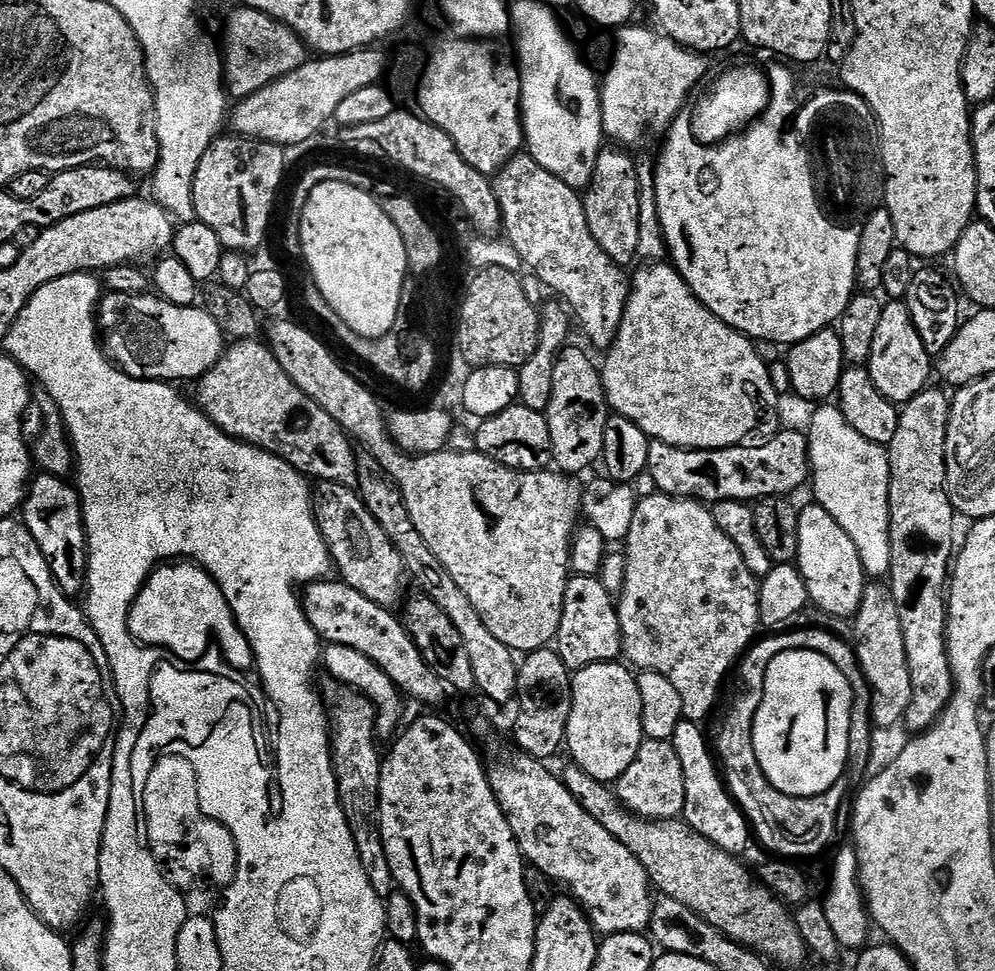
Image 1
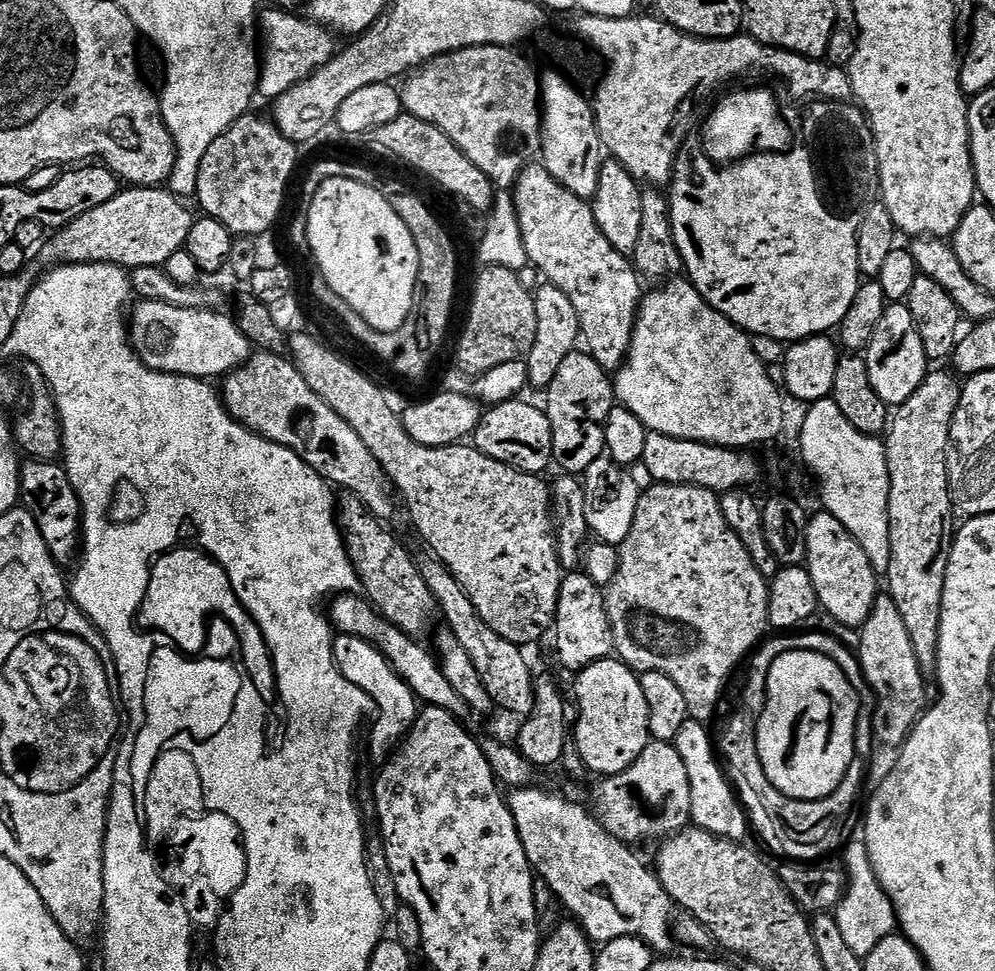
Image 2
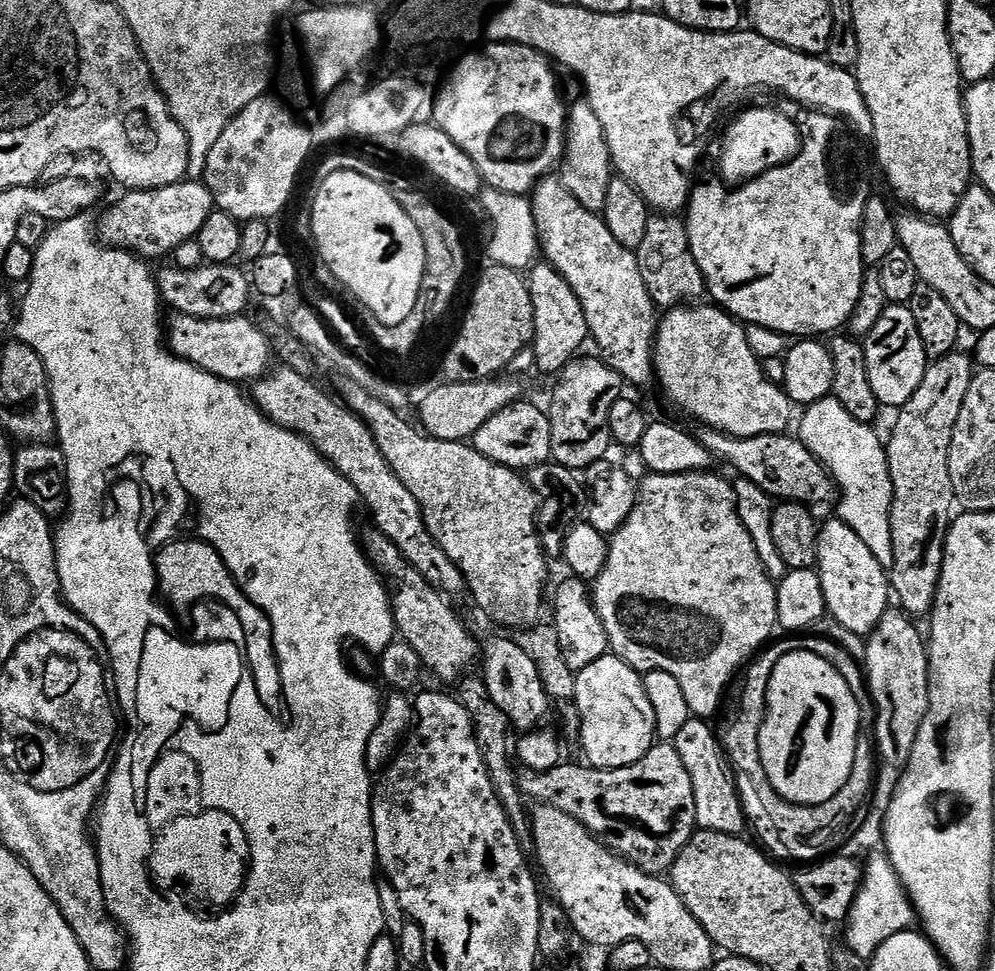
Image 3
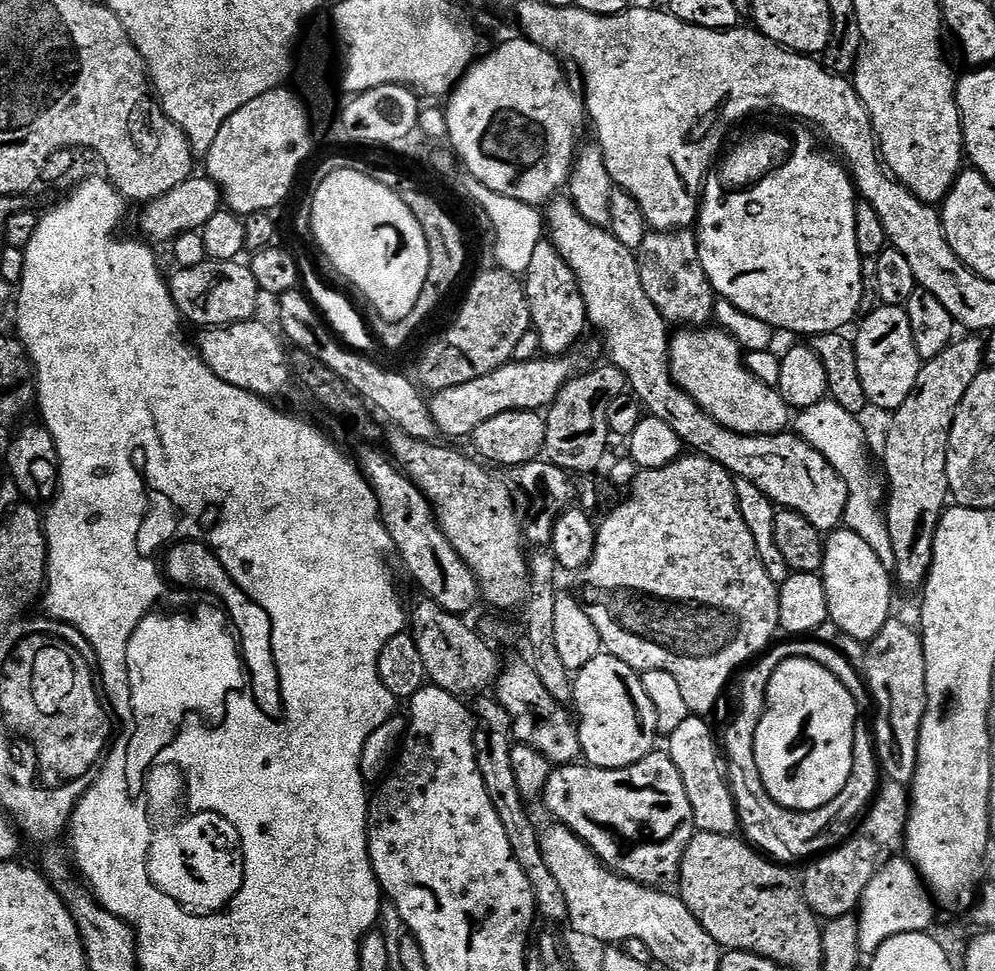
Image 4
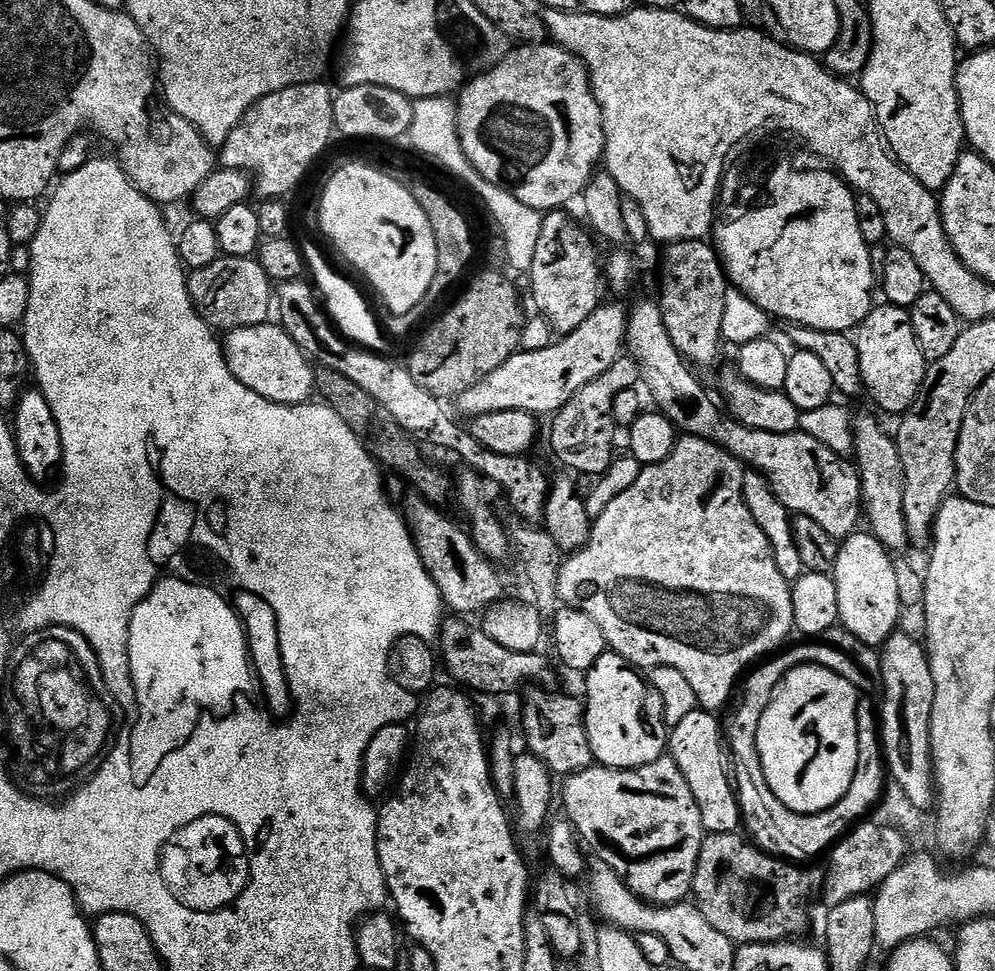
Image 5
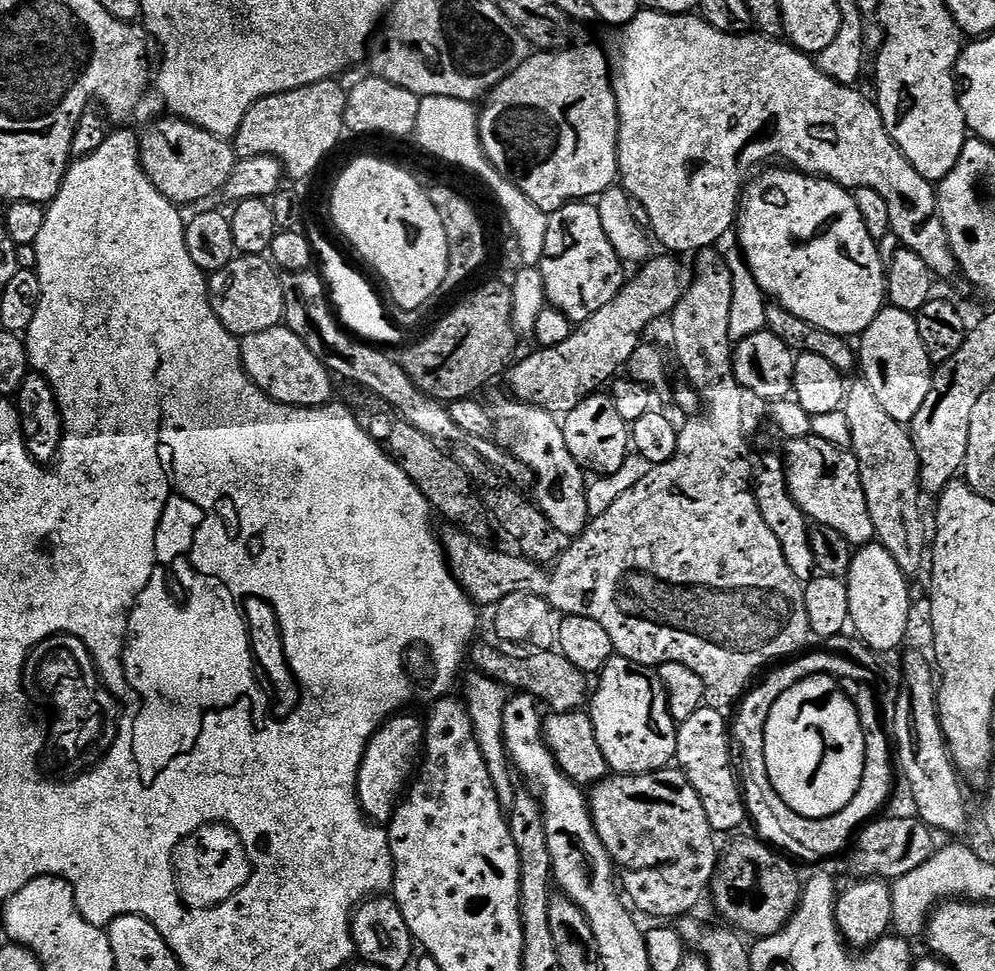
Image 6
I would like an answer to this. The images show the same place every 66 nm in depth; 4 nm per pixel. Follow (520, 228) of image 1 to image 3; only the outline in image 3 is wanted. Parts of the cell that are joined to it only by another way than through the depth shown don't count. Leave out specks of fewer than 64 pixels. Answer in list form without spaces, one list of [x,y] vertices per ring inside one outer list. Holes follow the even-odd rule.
[[[556,178],[541,180],[530,196],[539,232],[539,247],[543,254],[548,255],[545,256],[547,263],[567,278],[574,294],[582,302],[588,334],[591,343],[596,343],[599,358],[623,376],[629,385],[653,383],[658,308],[650,298],[650,290],[646,290],[646,282],[642,282],[642,270],[638,270],[636,253],[622,246],[622,242],[610,234],[603,215],[586,210],[586,206],[582,206],[582,202],[578,202],[578,198],[574,198],[574,194],[570,194],[559,179],[552,179]]]

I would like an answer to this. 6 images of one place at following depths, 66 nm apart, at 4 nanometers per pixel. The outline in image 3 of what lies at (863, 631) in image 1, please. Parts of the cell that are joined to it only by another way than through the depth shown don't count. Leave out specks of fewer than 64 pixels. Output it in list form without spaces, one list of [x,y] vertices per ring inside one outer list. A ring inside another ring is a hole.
[[[890,610],[878,622],[878,626],[867,637],[862,655],[862,667],[868,678],[868,691],[872,693],[872,700],[876,704],[874,719],[876,719],[876,740],[880,743],[878,756],[881,761],[898,769],[908,767],[908,759],[912,757],[914,742],[918,738],[918,730],[928,713],[928,645],[925,637],[912,624],[903,611]]]

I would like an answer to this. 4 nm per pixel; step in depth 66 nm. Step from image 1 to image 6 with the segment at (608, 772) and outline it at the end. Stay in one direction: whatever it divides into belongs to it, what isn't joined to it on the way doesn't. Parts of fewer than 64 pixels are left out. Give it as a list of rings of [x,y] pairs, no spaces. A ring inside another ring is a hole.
[[[613,655],[611,660],[605,662],[598,673],[594,691],[590,696],[590,719],[596,745],[604,755],[604,761],[609,769],[616,774],[637,776],[643,772],[658,772],[667,769],[673,763],[676,755],[676,729],[672,716],[668,713],[667,699],[660,698],[656,704],[657,689],[643,676],[643,671],[637,670],[632,661],[625,660],[623,656]]]

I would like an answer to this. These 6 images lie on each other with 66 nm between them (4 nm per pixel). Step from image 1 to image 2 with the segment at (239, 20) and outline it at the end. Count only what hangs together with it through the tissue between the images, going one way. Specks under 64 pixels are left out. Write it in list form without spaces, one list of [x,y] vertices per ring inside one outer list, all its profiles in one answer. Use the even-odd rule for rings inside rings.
[[[276,6],[266,8],[258,16],[260,32],[264,35],[264,56],[262,52],[258,92],[261,97],[267,92],[276,92],[281,96],[294,85],[309,80],[320,68],[325,68],[335,59],[338,55],[337,37],[315,19],[303,20],[295,11],[281,10]]]

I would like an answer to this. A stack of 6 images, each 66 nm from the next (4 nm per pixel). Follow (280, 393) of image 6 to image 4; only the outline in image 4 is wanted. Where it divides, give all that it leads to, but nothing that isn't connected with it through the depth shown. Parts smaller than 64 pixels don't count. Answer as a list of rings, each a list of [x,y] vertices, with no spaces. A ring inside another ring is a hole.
[[[260,318],[227,324],[224,328],[209,328],[203,333],[198,350],[218,378],[256,396],[274,398],[272,396],[287,390],[294,375],[289,364],[289,349],[284,349],[285,341],[276,337],[277,329],[273,328],[267,328]]]

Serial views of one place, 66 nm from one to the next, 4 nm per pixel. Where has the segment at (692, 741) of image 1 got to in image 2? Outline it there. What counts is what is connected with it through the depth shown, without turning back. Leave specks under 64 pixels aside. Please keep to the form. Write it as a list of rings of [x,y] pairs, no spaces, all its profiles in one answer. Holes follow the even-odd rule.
[[[689,718],[682,730],[678,730],[674,741],[678,754],[682,754],[682,762],[686,762],[686,774],[690,778],[691,823],[723,839],[744,842],[750,833],[750,817],[718,759],[714,736],[708,733],[708,727],[707,723]]]

